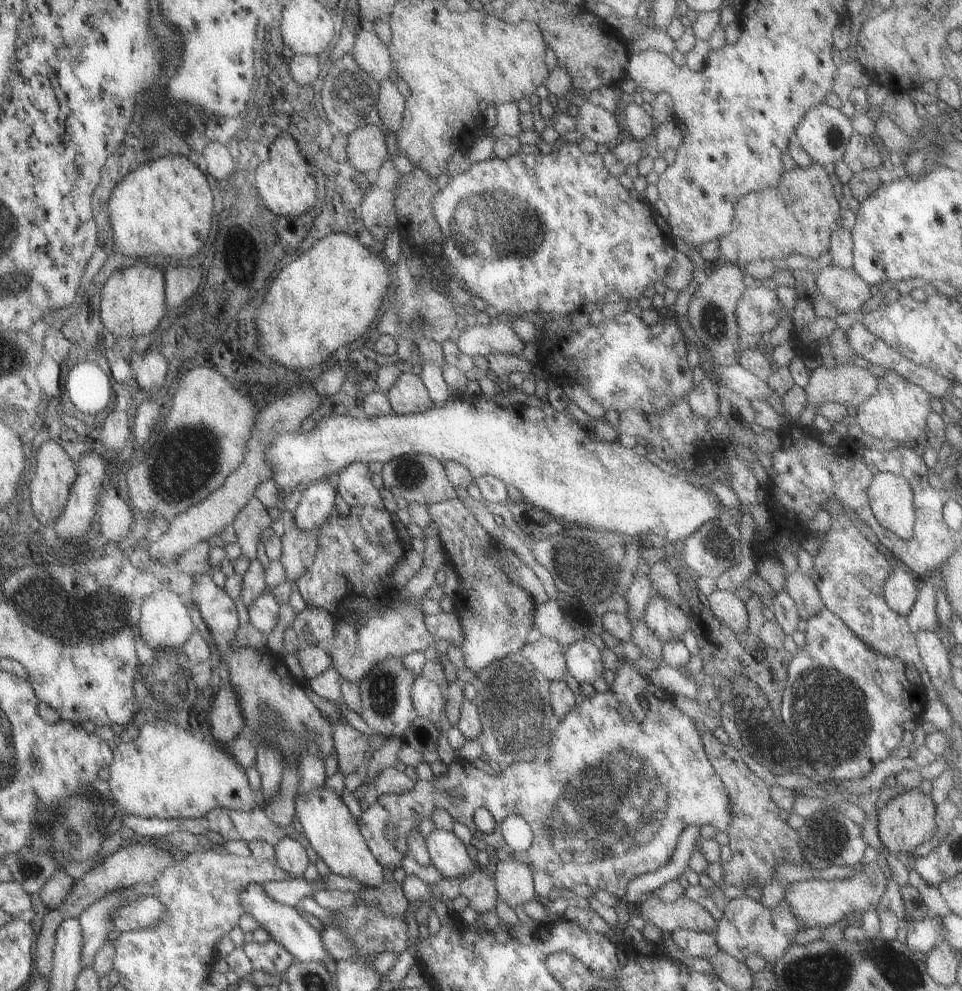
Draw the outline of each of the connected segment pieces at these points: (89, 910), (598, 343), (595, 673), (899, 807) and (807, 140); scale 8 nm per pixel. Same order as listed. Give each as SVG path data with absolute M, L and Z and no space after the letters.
M133 888L117 889L107 893L103 898L96 900L81 911L79 916L76 916L81 928L81 952L80 960L77 961L80 968L90 966L93 955L103 943L107 940L107 934L113 930L113 922L111 922L111 914L125 902L131 902L135 898L139 898L141 894L135 892Z
M622 309L612 318L605 318L599 324L587 324L585 328L571 332L570 320L565 316L542 315L543 328L539 332L537 347L538 368L546 382L553 384L571 384L573 382L580 390L584 390L593 402L600 404L604 411L615 410L616 413L625 410L635 410L643 414L659 414L669 408L677 398L685 398L694 385L691 382L691 368L687 365L685 355L688 343L680 333L677 323L671 318L658 319L655 324L643 324L641 319L631 310Z
M588 639L576 640L573 644L566 646L563 658L566 672L579 684L592 685L595 680L603 677L601 655Z
M901 789L893 800L889 800L876 812L877 820L874 823L877 836L883 848L886 848L891 856L905 854L919 846L925 840L929 840L935 834L934 804L930 795L921 794L917 789Z
M823 102L801 115L794 136L813 163L828 165L842 160L847 140L853 133L850 118Z

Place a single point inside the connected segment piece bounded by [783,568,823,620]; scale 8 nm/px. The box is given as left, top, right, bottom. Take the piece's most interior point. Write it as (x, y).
(800, 588)

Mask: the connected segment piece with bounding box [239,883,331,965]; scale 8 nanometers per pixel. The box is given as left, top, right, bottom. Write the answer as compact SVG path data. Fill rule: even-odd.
M249 884L247 888L241 890L239 904L247 916L251 916L259 927L263 928L271 940L280 944L292 956L293 961L313 961L323 965L323 962L331 959L331 956L325 952L321 944L321 931L313 928L305 919L297 913L292 906L279 904L265 896L259 884Z

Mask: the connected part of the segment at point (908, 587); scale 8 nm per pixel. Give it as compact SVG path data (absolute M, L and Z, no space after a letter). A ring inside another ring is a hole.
M891 567L882 586L883 600L893 612L899 616L907 616L915 604L917 590L916 577L909 576L901 568Z

